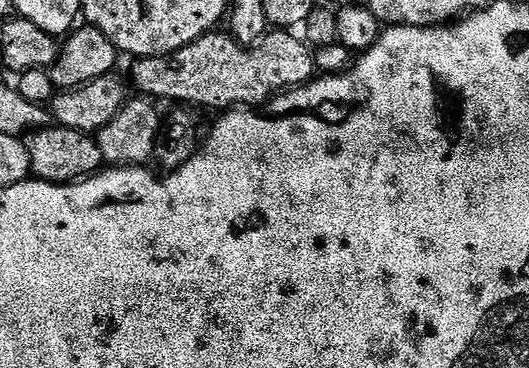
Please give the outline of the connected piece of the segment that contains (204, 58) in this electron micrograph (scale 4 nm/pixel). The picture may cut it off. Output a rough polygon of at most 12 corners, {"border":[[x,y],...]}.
{"border":[[203,34],[135,59],[131,85],[215,112],[263,107],[317,73],[303,37]]}

